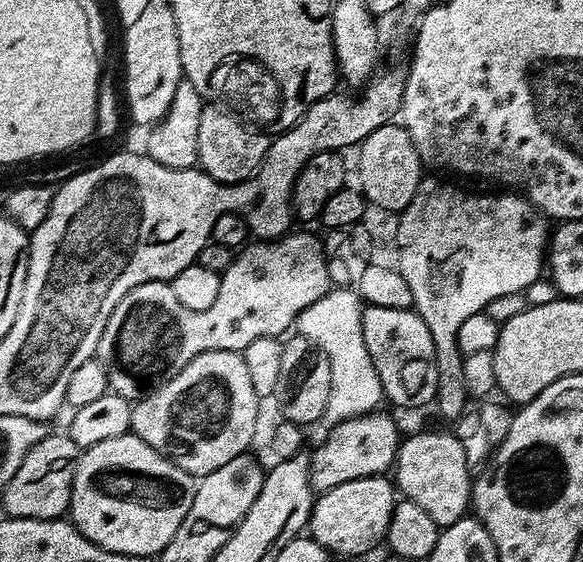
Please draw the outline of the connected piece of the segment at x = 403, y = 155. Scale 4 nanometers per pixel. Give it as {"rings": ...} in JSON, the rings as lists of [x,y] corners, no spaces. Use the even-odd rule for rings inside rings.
{"rings":[[[398,121],[380,125],[380,129],[368,133],[368,137],[362,140],[357,151],[356,183],[365,195],[367,204],[380,206],[391,213],[402,212],[417,197],[423,186],[422,171],[424,172],[422,158],[416,153],[416,145],[412,145],[412,137],[408,137],[405,127]]]}

